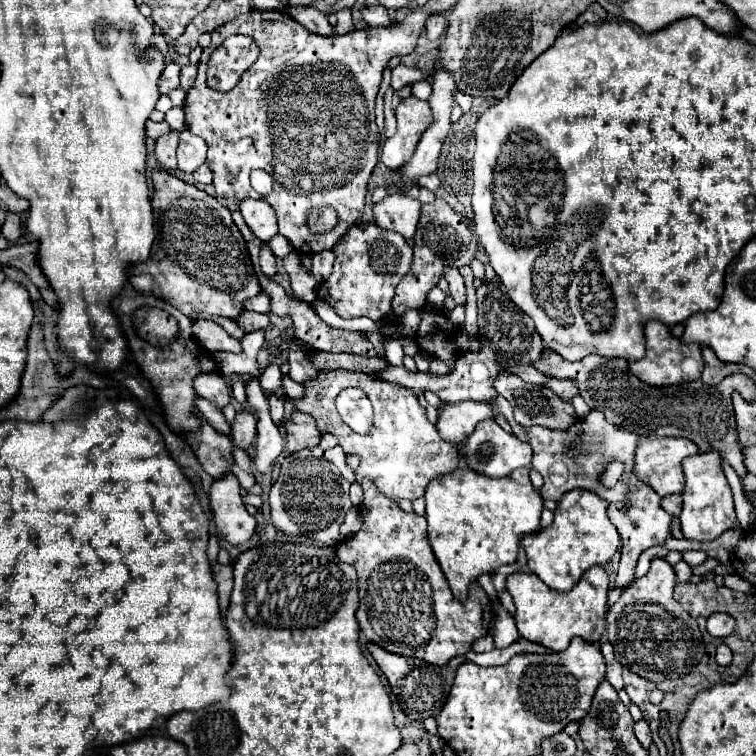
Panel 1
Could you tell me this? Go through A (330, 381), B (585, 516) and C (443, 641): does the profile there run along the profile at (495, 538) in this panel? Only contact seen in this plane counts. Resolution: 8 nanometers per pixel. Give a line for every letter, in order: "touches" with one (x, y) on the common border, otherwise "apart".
A: touches (437, 477)
B: touches (529, 536)
C: touches (442, 570)

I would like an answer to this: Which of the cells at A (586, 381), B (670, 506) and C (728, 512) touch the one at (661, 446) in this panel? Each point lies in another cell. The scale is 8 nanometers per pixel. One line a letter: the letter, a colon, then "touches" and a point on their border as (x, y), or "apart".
A: touches (674, 436)
B: touches (671, 495)
C: touches (683, 471)

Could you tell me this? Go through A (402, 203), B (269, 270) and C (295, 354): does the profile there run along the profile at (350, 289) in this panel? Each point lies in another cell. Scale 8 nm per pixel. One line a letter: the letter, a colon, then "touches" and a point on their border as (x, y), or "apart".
A: touches (389, 229)
B: apart
C: apart

